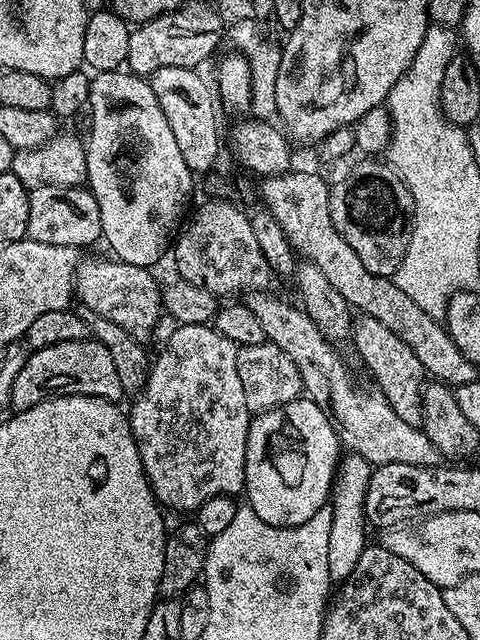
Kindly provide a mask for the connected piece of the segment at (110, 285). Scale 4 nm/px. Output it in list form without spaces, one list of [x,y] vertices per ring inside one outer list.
[[[105,257],[78,260],[75,278],[76,300],[81,305],[91,307],[95,315],[103,315],[103,319],[119,323],[119,327],[123,327],[123,331],[127,331],[127,335],[131,335],[135,340],[148,342],[153,337],[156,321],[163,314],[162,286],[157,286],[156,279],[149,274],[152,272],[146,266],[132,265]]]

